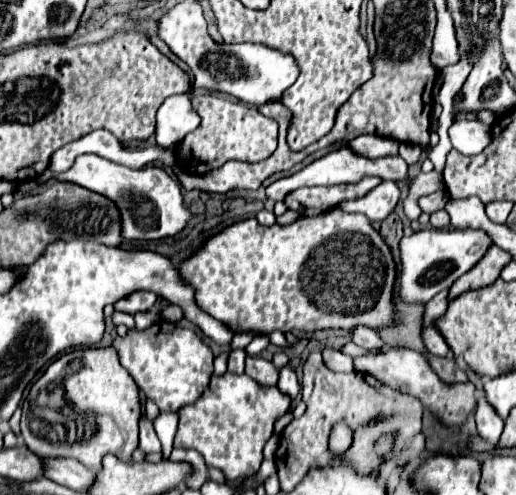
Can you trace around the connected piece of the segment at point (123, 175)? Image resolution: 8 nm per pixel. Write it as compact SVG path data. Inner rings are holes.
M84 154L84 156L76 158L72 168L66 170L64 174L52 174L50 170L44 170L44 174L40 174L38 182L48 182L48 180L72 182L72 184L78 184L96 194L104 194L104 198L116 202L116 206L120 210L120 218L122 218L122 238L124 240L174 238L192 220L192 212L184 206L176 178L172 178L166 170L156 168L156 166L132 170L132 168L120 166L116 162L104 160L96 154Z

